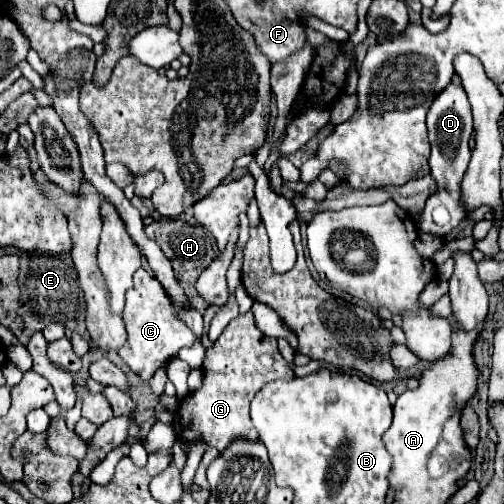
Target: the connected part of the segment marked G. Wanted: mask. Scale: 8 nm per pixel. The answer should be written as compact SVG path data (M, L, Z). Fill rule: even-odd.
M251 311L235 317L211 349L201 367L205 381L203 387L189 393L173 419L173 427L179 439L205 441L205 445L223 451L235 437L257 439L255 427L249 417L249 405L255 393L273 379L293 379L291 367L285 363L277 349L277 339L261 335L253 323Z

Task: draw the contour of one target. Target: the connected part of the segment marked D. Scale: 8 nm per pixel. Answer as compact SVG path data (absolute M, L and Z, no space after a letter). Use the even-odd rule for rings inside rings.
M449 83L433 101L429 113L427 113L427 131L429 131L429 143L431 143L431 175L435 177L439 189L435 195L427 199L427 205L423 209L423 219L419 219L419 231L431 233L431 235L449 235L461 219L467 215L465 207L461 207L459 201L459 185L467 171L471 149L469 149L469 137L473 133L473 117L471 117L471 105L467 101L467 95L461 85Z

